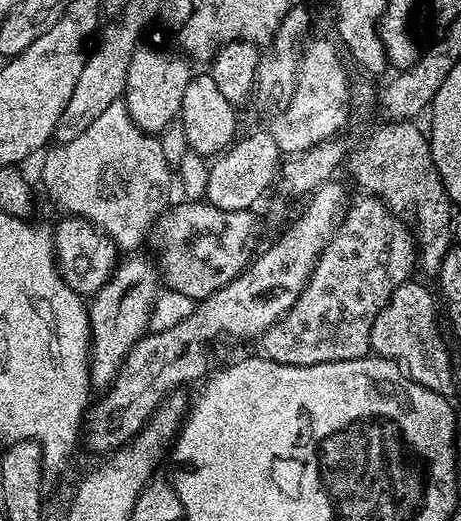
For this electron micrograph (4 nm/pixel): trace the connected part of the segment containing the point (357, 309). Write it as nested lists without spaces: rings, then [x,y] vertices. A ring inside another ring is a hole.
[[[362,193],[359,196],[359,199],[349,200],[342,222],[322,250],[322,256],[318,258],[314,272],[306,282],[296,305],[292,305],[287,315],[262,336],[261,354],[273,363],[303,367],[367,358],[371,354],[372,325],[380,309],[384,309],[384,305],[392,297],[392,293],[400,289],[400,285],[411,282],[413,275],[410,274],[416,271],[418,262],[418,249],[413,230],[399,216],[390,212],[375,195]]]

